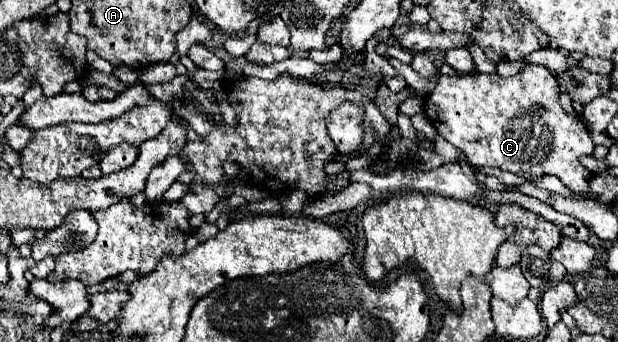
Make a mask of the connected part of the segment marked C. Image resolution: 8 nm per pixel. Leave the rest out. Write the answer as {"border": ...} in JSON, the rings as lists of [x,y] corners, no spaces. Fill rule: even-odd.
{"border":[[[527,66],[513,78],[501,78],[497,74],[465,74],[459,78],[441,76],[437,88],[427,96],[425,114],[431,124],[437,128],[439,136],[449,140],[453,146],[465,152],[473,166],[491,166],[499,170],[513,172],[523,176],[529,182],[535,182],[547,174],[557,176],[577,198],[589,192],[589,182],[593,172],[587,170],[579,158],[593,154],[593,140],[589,136],[587,126],[569,112],[563,110],[557,92],[555,76],[541,66]]]}

